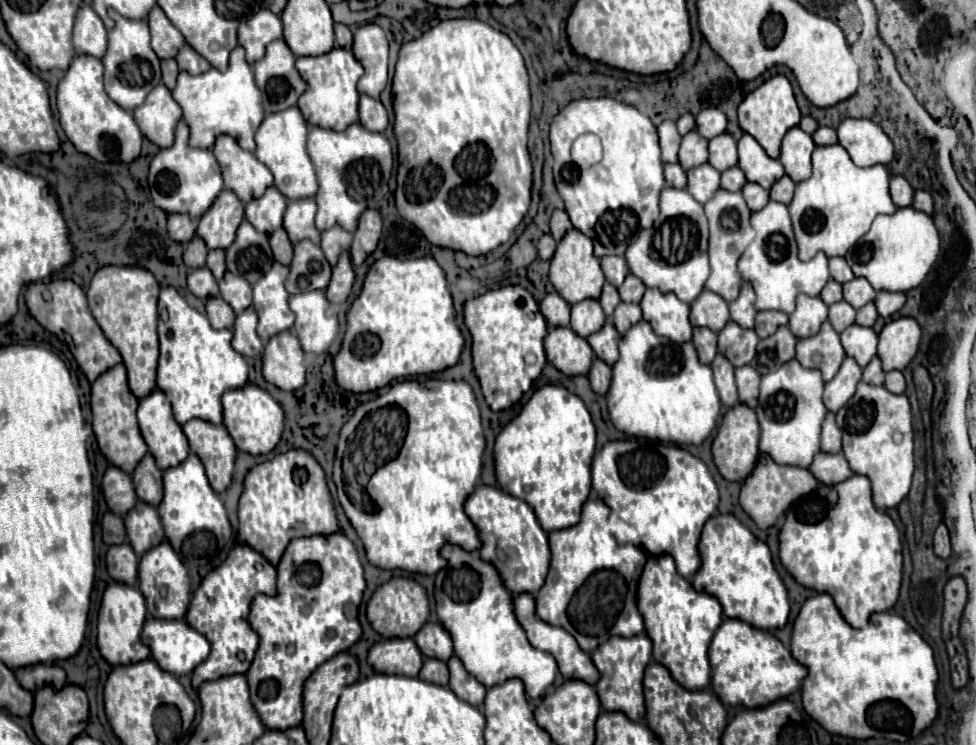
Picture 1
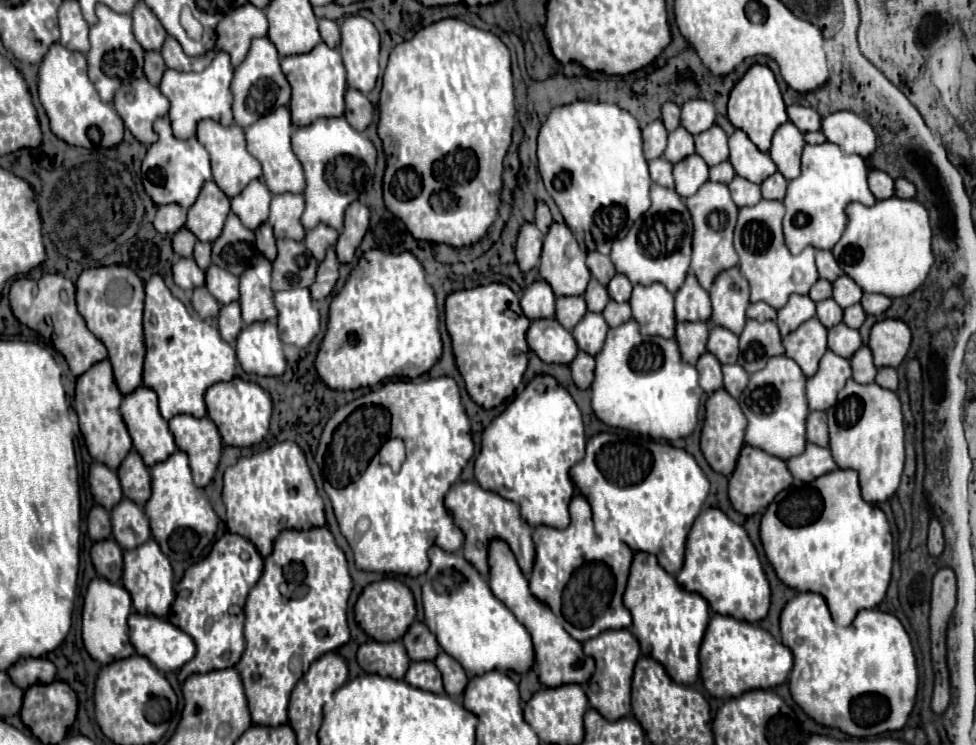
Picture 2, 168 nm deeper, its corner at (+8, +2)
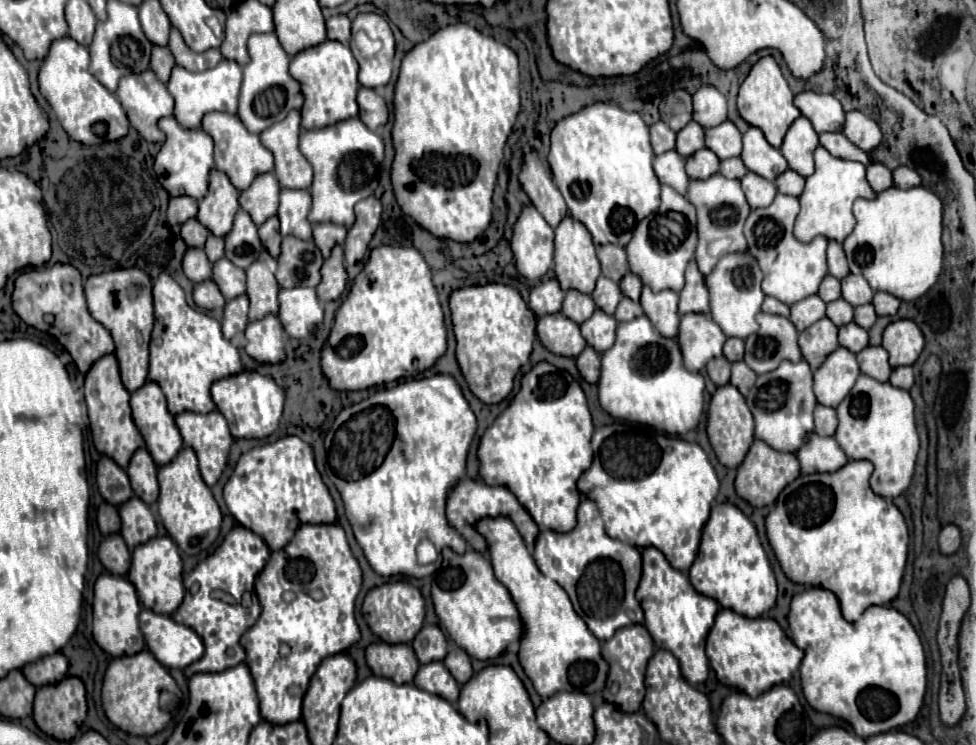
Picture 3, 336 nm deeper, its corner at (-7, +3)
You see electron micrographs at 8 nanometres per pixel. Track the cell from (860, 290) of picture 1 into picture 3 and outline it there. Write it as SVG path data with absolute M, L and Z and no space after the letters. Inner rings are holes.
M847 274L841 280L841 288L843 288L843 298L851 304L851 306L861 306L861 304L869 304L873 300L873 290L869 288L867 280L859 274Z

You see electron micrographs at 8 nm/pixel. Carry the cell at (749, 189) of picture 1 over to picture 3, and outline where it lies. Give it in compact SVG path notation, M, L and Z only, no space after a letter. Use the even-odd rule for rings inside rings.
M747 172L743 178L741 178L741 188L745 192L745 198L749 202L749 206L755 210L755 208L763 208L767 204L771 204L771 200L775 198L777 194L777 188L773 182L761 178L759 174L755 172Z

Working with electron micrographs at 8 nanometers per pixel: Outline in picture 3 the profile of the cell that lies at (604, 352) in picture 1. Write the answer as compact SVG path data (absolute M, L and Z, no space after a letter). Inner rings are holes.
M595 310L593 316L581 324L581 334L589 346L593 346L597 352L605 352L615 342L615 328L617 322L613 316Z

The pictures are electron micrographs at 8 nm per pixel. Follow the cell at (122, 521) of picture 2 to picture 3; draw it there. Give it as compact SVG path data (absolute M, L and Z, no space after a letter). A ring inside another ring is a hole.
M131 496L131 500L119 506L119 516L121 516L121 536L125 538L129 550L133 550L135 546L147 542L157 534L155 516L147 508L147 504L143 504L143 500L139 500L137 496Z

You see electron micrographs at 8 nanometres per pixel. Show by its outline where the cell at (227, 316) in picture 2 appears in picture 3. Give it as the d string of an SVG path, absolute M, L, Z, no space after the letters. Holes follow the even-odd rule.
M237 296L233 300L229 300L223 308L223 322L221 322L221 330L223 336L227 340L231 340L237 332L243 332L243 328L247 326L247 312L249 312L249 300L247 296Z

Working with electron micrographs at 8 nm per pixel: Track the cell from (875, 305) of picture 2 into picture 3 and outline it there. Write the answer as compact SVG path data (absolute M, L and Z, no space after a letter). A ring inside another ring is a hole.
M875 292L873 306L879 316L895 316L899 310L899 300L887 292Z

